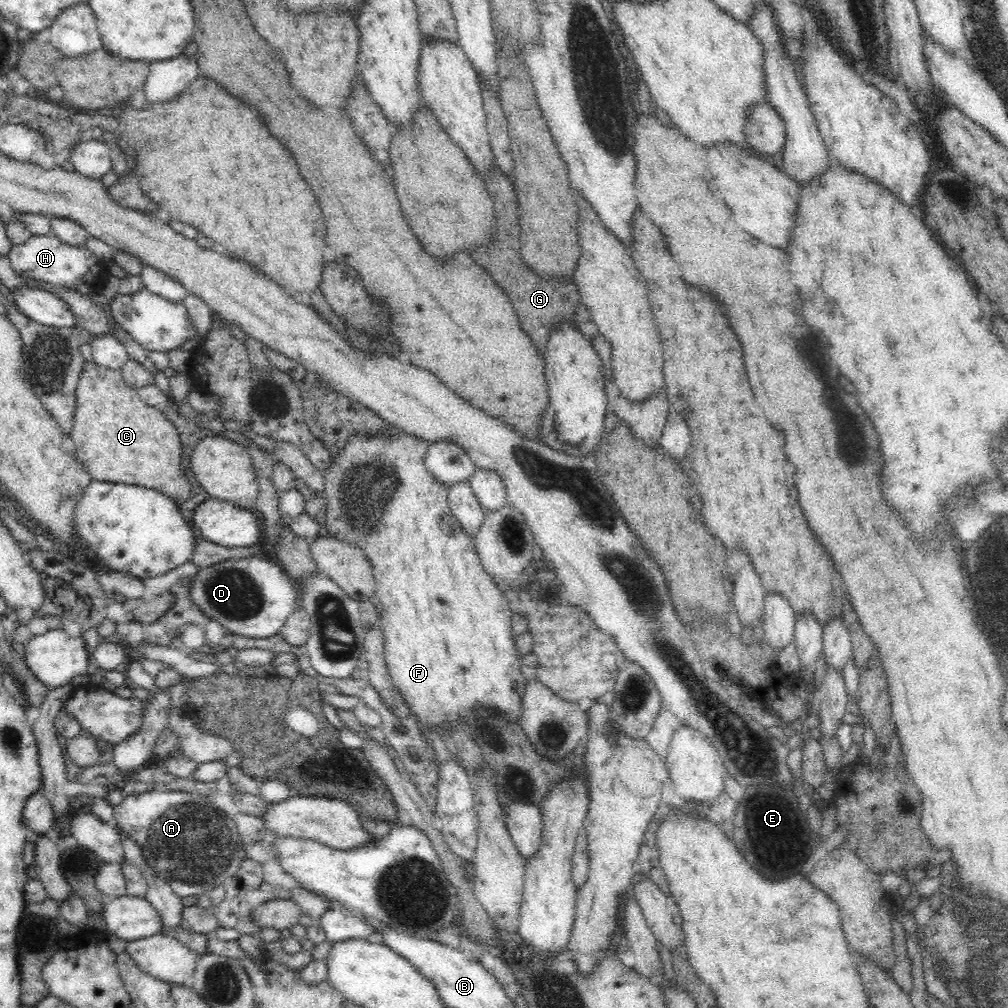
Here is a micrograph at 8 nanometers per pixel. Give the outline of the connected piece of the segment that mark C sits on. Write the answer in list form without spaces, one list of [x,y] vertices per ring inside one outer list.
[[[84,362],[76,386],[76,412],[69,436],[76,446],[76,458],[84,470],[99,482],[123,483],[155,489],[177,504],[191,498],[191,483],[182,467],[182,443],[174,423],[155,406],[147,405],[137,389],[123,381],[121,369],[112,370],[93,362]]]

